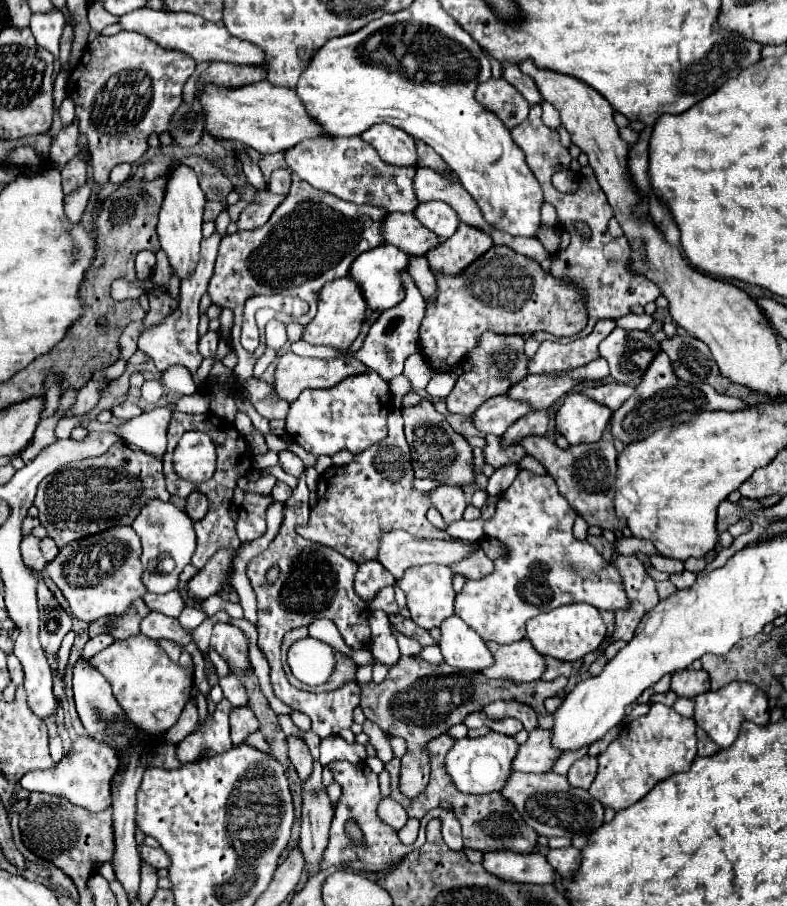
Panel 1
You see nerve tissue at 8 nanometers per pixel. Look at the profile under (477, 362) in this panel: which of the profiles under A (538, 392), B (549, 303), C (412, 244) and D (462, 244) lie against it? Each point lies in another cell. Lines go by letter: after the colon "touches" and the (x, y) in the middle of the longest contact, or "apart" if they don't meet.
A: touches (516, 384)
B: touches (497, 333)
C: apart
D: apart

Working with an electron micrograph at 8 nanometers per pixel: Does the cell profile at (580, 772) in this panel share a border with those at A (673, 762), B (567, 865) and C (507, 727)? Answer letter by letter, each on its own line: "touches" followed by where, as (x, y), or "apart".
A: touches (596, 773)
B: apart
C: apart

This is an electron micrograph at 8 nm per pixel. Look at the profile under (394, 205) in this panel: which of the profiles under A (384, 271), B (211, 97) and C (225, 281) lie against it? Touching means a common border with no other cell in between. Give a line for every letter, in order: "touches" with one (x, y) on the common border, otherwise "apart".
A: apart
B: touches (306, 139)
C: touches (337, 196)

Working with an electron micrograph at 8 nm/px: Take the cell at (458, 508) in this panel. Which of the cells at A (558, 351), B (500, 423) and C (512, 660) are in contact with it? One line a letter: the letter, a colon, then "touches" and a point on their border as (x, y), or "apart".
A: apart
B: apart
C: apart

